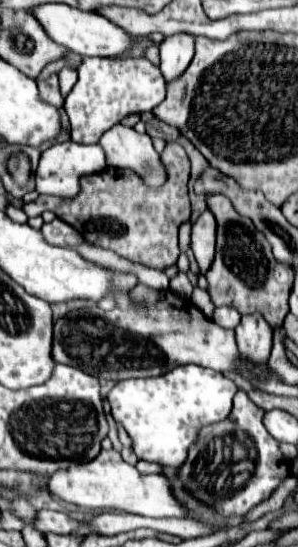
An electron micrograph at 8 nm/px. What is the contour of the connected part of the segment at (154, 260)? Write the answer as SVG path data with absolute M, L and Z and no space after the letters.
M166 141L162 151L162 163L166 167L168 179L164 187L150 189L144 187L142 179L136 173L122 171L114 173L112 169L84 175L80 179L82 191L74 199L60 199L50 195L40 195L34 203L26 203L24 211L28 217L42 215L42 211L52 211L56 217L72 225L88 243L110 249L120 257L140 263L154 269L166 269L176 263L178 249L178 229L190 219L190 201L188 201L188 179L190 179L190 161L186 151L176 141Z

